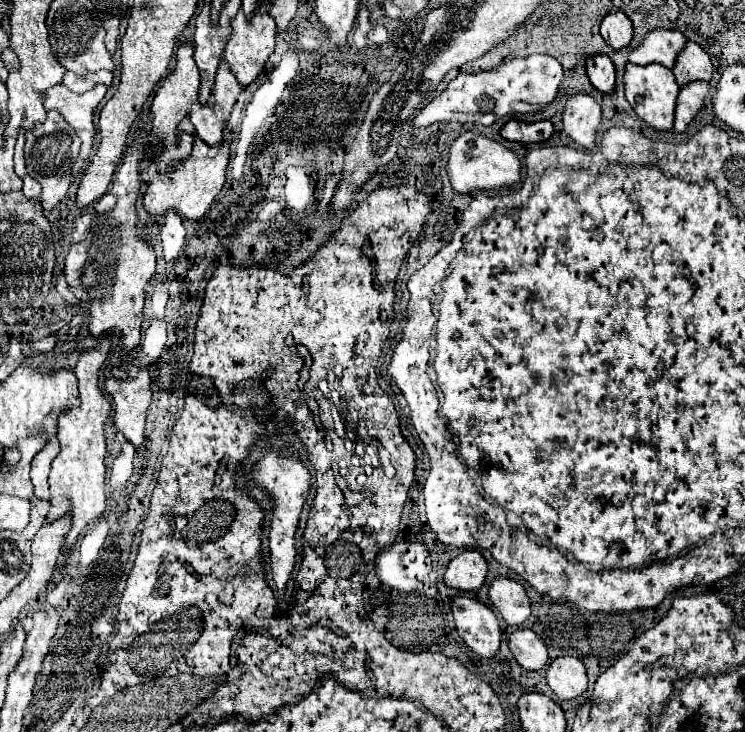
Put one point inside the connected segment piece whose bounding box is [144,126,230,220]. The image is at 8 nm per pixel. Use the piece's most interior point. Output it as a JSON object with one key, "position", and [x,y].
{"position":[191,187]}

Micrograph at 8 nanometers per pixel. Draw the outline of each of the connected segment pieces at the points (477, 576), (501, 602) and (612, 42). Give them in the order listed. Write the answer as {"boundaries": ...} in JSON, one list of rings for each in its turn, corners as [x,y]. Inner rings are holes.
{"boundaries":[[[[464,550],[460,556],[450,560],[444,574],[444,582],[452,588],[472,592],[484,584],[486,572],[488,564],[480,550]]],[[[496,576],[488,596],[508,626],[520,626],[530,616],[530,598],[518,580]]],[[[618,10],[604,18],[604,22],[600,26],[600,34],[610,48],[622,50],[630,44],[632,36],[634,36],[634,28],[632,28],[632,22]]]]}

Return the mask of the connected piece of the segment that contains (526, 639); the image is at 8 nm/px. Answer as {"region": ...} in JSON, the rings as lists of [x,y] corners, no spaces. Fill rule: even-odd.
{"region":[[[516,630],[508,638],[510,652],[514,654],[516,662],[526,670],[542,670],[548,664],[548,650],[540,636],[532,630]]]}

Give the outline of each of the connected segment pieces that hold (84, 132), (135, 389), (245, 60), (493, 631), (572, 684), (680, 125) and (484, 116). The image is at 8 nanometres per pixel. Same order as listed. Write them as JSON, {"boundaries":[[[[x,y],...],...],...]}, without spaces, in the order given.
{"boundaries":[[[[64,84],[54,86],[46,92],[44,106],[46,110],[60,110],[60,114],[70,122],[76,134],[82,140],[82,150],[78,156],[80,164],[86,164],[92,156],[92,148],[96,142],[96,126],[94,126],[94,110],[102,102],[108,92],[106,84],[98,84],[86,94],[76,94],[68,90]]],[[[140,370],[134,380],[106,380],[106,392],[114,400],[114,426],[136,450],[144,444],[146,412],[152,390],[148,370]]],[[[242,12],[232,20],[232,36],[224,50],[224,60],[230,66],[230,72],[236,74],[242,86],[250,86],[262,72],[264,66],[274,52],[274,38],[276,38],[276,22],[268,14],[256,14],[252,20],[246,20]]],[[[454,598],[452,612],[462,640],[482,658],[492,658],[500,646],[500,624],[492,608],[476,598]]],[[[558,656],[546,668],[546,682],[560,700],[572,700],[586,692],[588,674],[580,658]]],[[[690,82],[680,90],[678,102],[676,102],[676,120],[674,120],[674,130],[684,132],[688,124],[696,118],[700,108],[704,106],[704,98],[710,92],[708,82]]],[[[546,54],[514,58],[488,72],[458,74],[440,96],[436,96],[418,112],[414,118],[414,128],[424,128],[434,122],[474,122],[490,126],[508,114],[514,116],[534,112],[538,108],[542,110],[556,100],[562,80],[564,72],[560,62]]]]}

